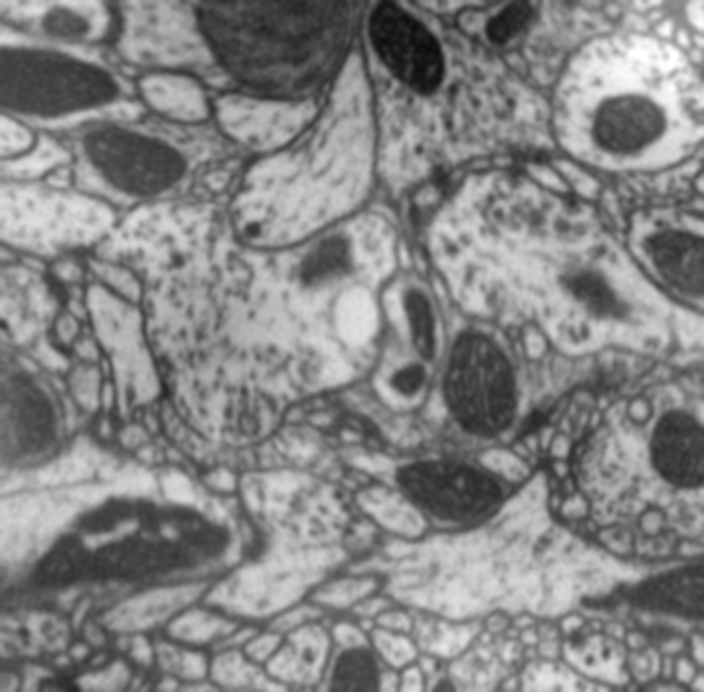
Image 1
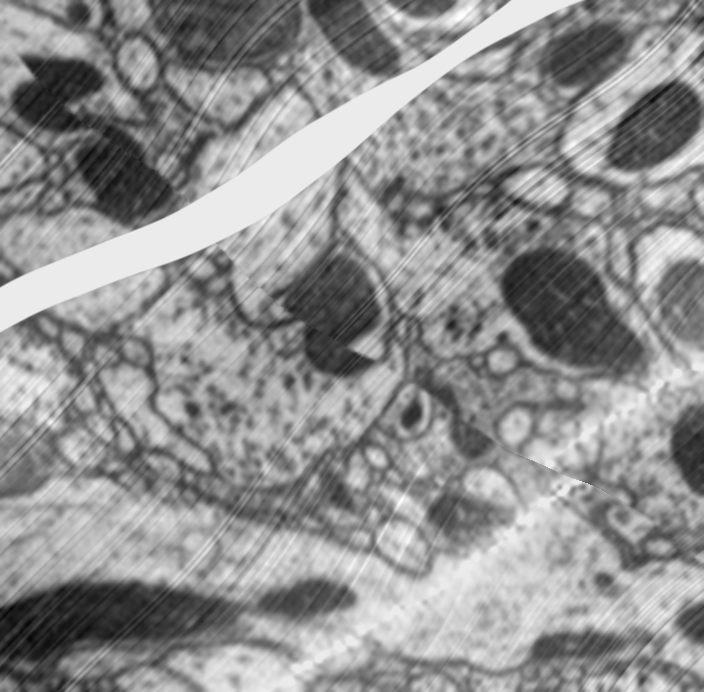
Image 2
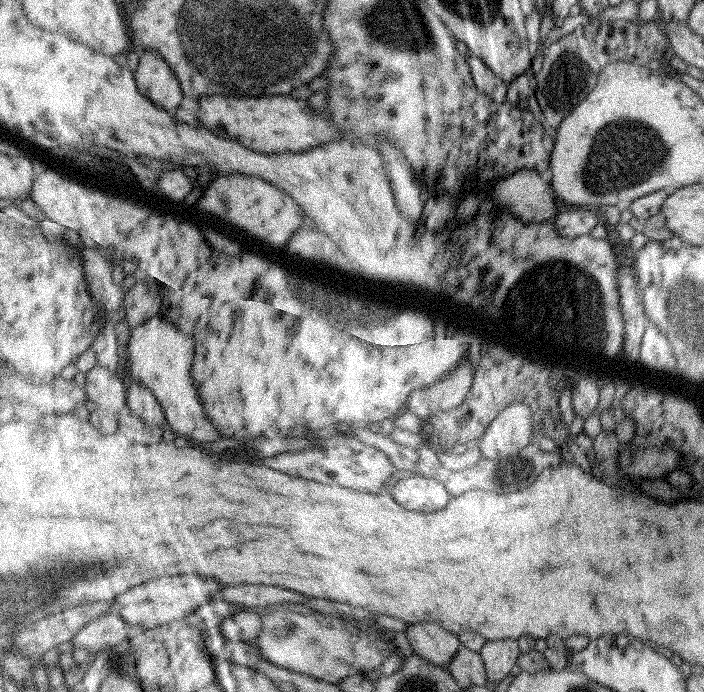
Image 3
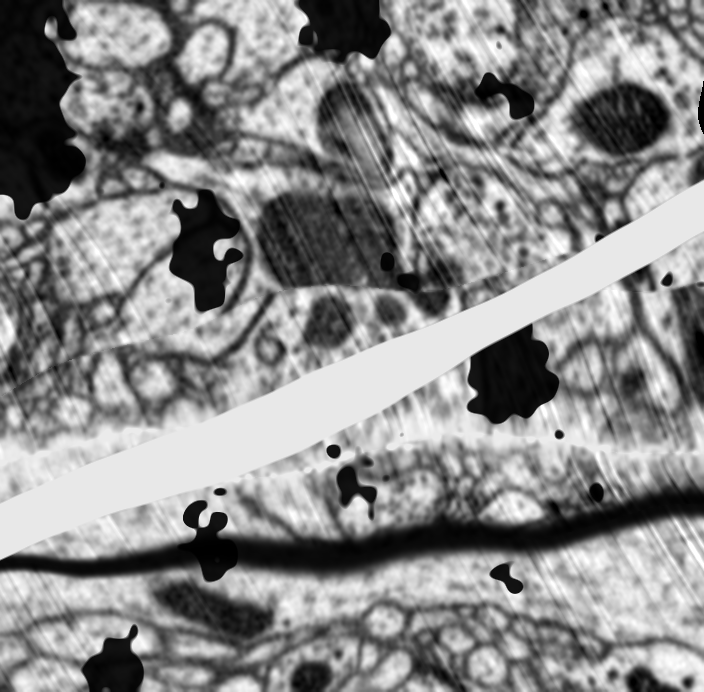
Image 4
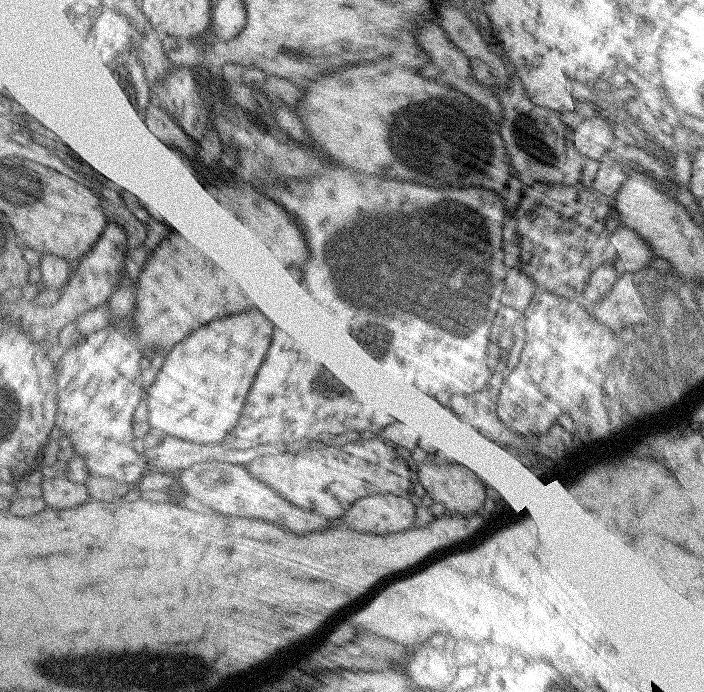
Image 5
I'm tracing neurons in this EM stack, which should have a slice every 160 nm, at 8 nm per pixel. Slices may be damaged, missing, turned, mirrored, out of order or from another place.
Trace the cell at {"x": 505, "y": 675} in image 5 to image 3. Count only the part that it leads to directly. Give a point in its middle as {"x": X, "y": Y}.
{"x": 641, "y": 676}

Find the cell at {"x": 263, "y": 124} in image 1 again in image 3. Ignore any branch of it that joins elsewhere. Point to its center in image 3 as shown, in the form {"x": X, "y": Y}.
{"x": 246, "y": 120}

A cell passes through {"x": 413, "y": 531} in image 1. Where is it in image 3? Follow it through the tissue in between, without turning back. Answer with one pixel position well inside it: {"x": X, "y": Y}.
{"x": 421, "y": 493}

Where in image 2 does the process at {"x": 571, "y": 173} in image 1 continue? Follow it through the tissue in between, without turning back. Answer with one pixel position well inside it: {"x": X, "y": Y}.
{"x": 591, "y": 201}

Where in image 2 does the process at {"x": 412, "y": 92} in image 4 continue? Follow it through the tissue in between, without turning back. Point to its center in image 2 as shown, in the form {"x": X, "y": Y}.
{"x": 539, "y": 186}

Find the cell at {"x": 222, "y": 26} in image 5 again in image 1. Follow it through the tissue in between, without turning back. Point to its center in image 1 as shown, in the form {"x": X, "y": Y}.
{"x": 177, "y": 97}

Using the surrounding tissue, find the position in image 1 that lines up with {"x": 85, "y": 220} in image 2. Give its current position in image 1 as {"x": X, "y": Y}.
{"x": 84, "y": 193}

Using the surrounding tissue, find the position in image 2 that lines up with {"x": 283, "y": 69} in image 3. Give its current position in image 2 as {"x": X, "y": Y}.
{"x": 257, "y": 28}

